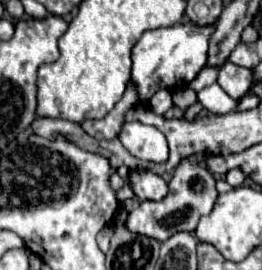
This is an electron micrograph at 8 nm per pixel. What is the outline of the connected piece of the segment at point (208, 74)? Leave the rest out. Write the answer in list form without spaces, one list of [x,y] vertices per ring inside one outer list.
[[[203,68],[203,70],[199,72],[199,76],[195,78],[195,82],[191,82],[189,86],[191,86],[195,92],[203,90],[205,86],[209,86],[211,82],[217,80],[217,70],[219,70],[219,68]]]

